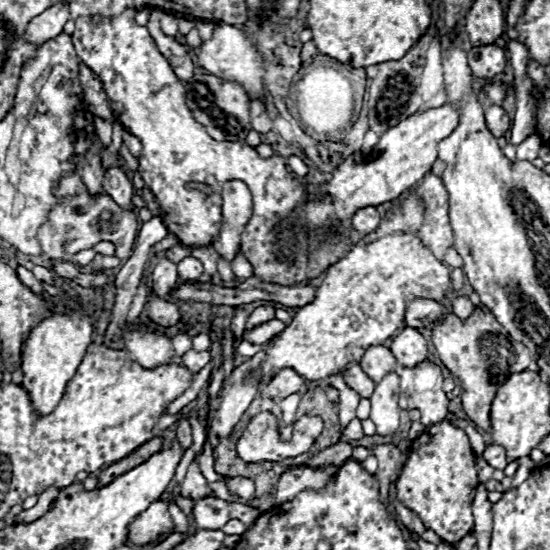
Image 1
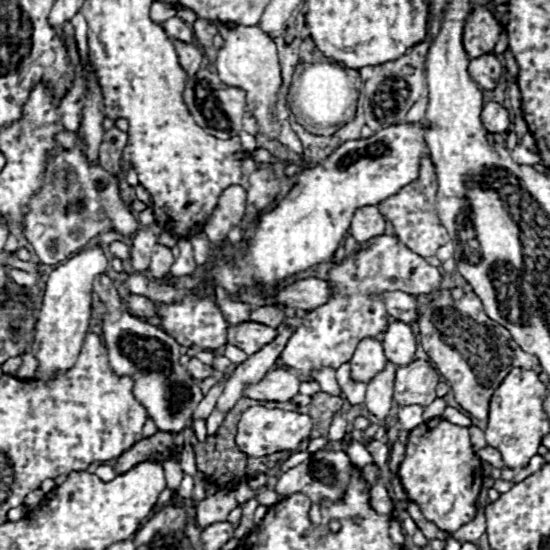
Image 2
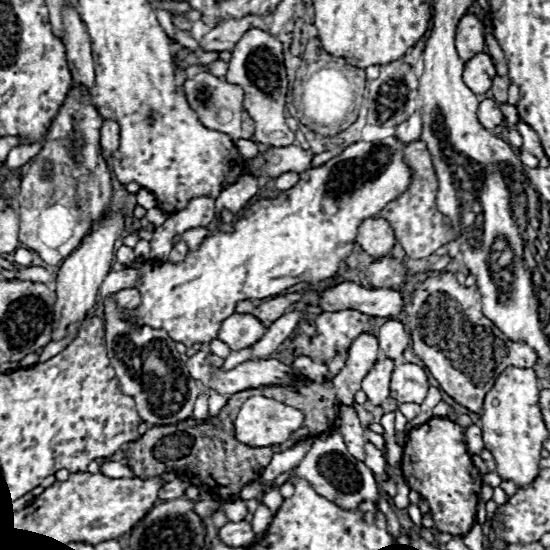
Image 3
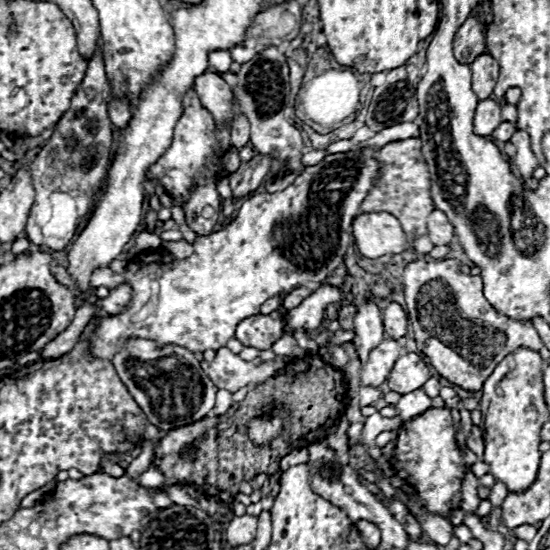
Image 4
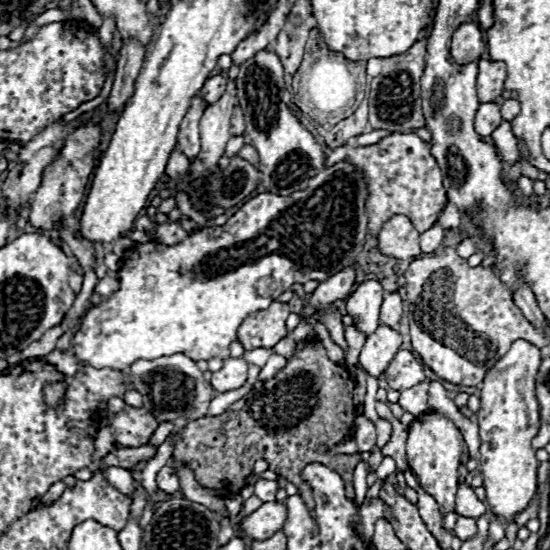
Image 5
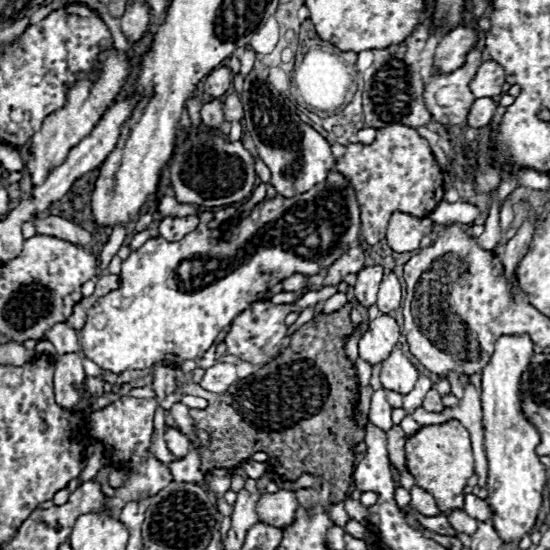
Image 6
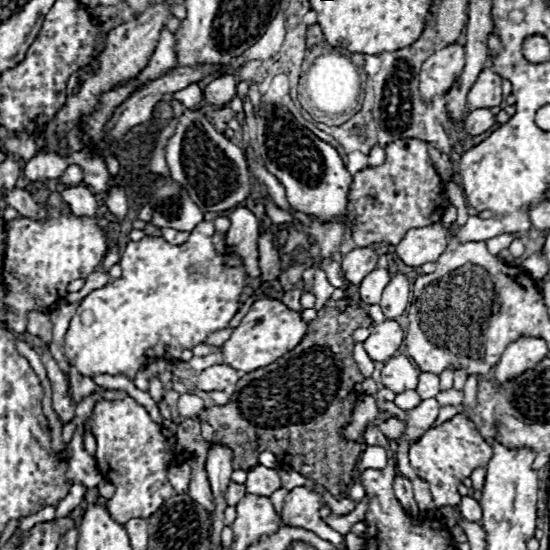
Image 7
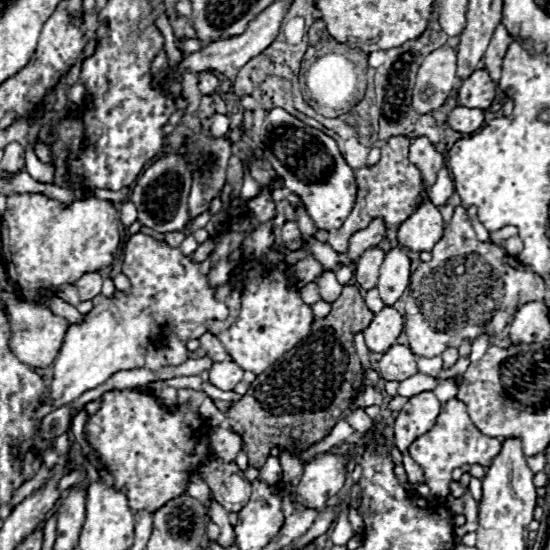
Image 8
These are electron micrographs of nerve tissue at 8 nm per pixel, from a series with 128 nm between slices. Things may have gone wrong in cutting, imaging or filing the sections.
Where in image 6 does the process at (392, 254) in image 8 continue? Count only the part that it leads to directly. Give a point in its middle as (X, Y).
(389, 296)

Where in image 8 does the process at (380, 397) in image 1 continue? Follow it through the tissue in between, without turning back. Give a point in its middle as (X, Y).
(387, 326)

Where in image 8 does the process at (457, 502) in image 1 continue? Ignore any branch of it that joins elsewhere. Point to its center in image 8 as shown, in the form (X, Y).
(454, 441)

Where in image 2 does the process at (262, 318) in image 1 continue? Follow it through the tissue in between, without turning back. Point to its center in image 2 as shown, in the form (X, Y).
(273, 316)

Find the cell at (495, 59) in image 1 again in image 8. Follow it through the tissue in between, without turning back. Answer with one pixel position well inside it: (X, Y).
(479, 91)

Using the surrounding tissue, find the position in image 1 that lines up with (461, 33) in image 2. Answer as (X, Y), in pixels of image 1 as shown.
(464, 27)

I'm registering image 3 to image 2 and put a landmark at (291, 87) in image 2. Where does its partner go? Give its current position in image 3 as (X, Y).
(295, 91)

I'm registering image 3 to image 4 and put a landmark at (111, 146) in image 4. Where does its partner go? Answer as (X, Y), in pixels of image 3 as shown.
(104, 152)

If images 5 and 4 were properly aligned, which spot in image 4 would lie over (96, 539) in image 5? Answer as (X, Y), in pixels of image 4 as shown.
(91, 541)

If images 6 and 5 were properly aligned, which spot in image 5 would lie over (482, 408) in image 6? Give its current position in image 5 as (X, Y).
(481, 402)

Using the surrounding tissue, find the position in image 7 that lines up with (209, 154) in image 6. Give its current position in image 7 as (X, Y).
(211, 162)

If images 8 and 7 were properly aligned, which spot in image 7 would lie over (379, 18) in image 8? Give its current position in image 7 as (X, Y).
(376, 18)

